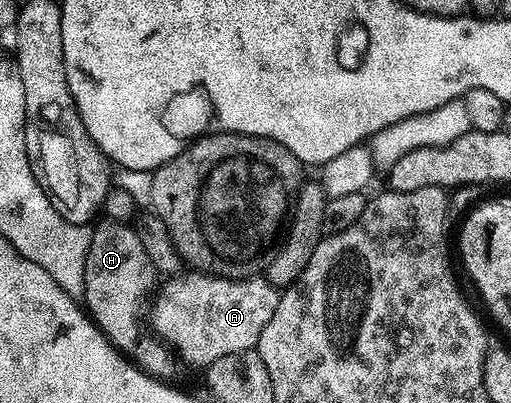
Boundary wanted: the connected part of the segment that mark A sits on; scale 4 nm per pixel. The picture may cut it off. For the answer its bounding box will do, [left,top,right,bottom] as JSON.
[156,270,280,366]

